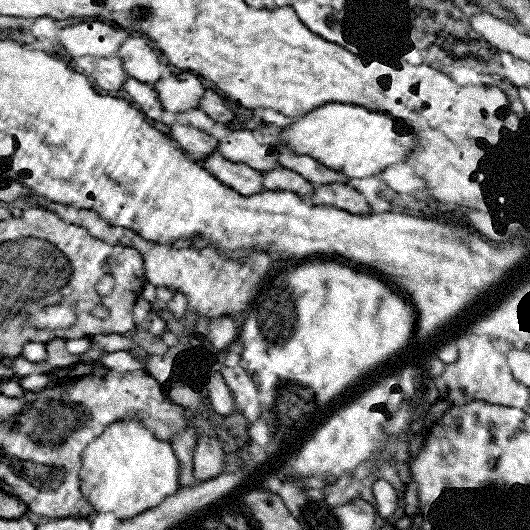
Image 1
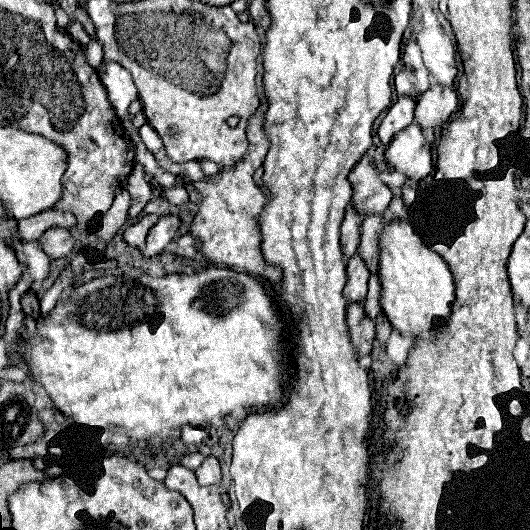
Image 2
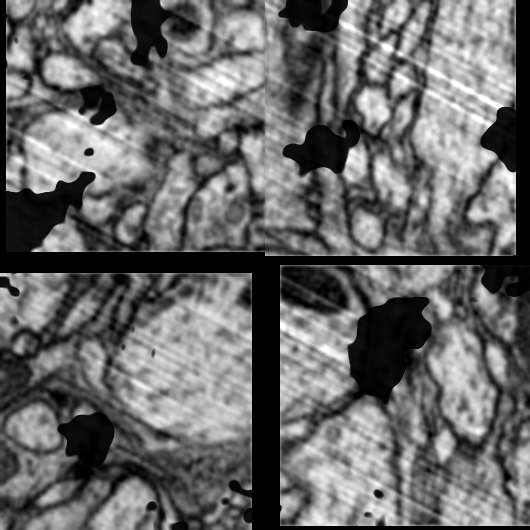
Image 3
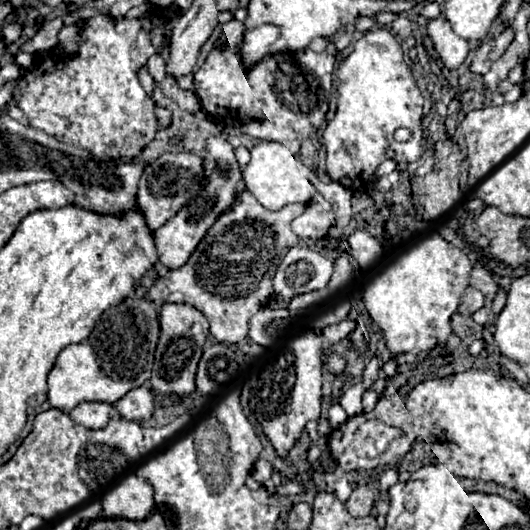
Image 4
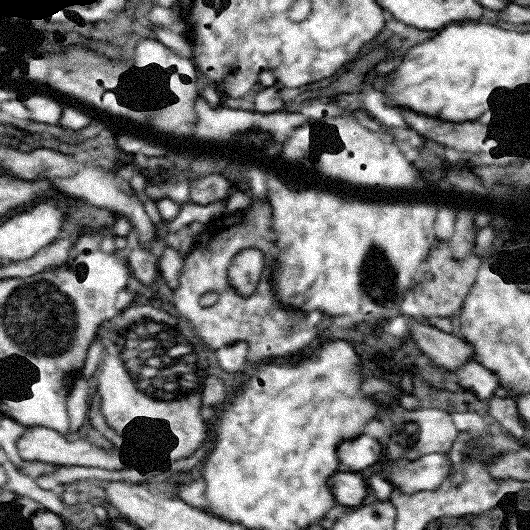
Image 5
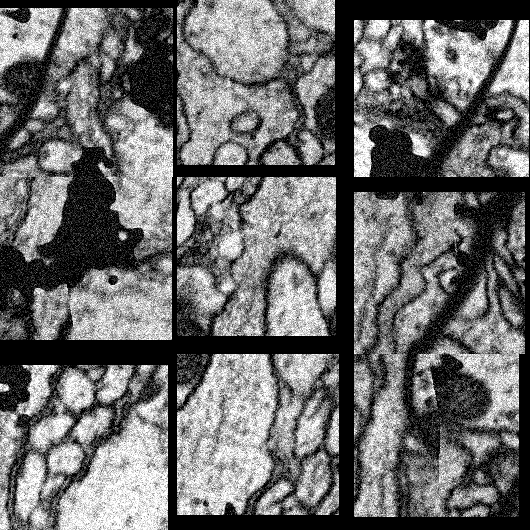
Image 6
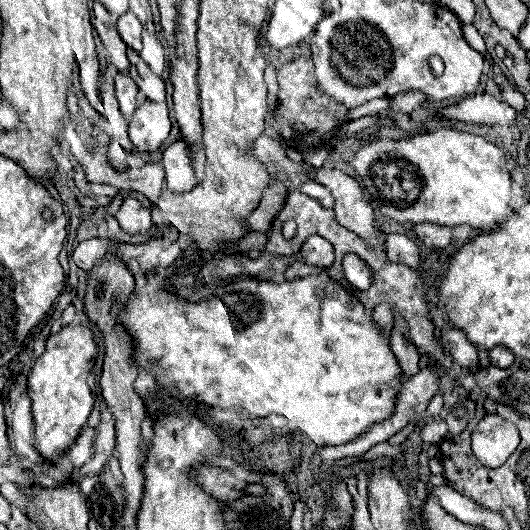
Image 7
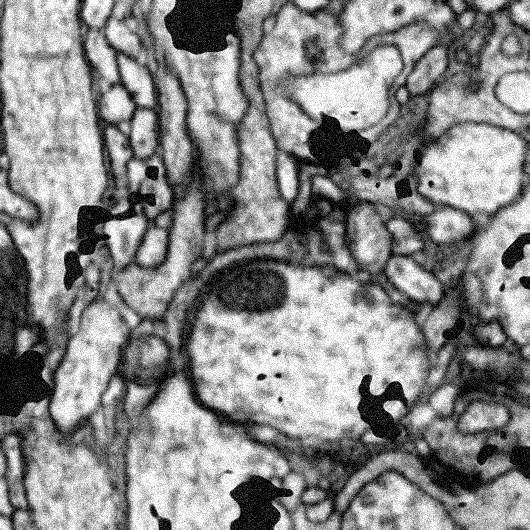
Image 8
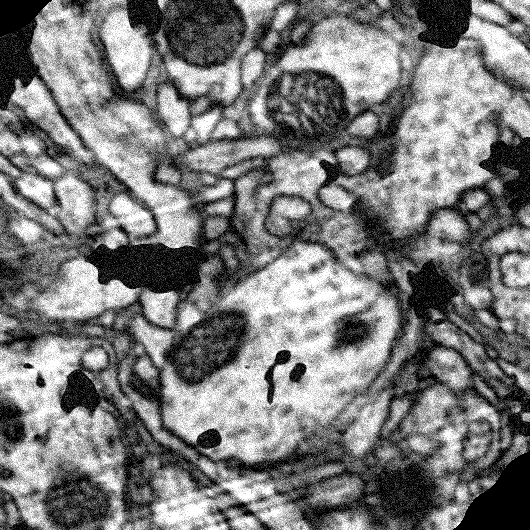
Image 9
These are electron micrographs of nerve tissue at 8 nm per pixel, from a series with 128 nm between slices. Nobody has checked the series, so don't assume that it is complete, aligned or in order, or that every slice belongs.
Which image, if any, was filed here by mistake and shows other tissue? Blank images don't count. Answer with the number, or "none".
4

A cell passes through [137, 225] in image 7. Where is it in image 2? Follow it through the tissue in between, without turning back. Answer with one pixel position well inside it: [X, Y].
[358, 276]

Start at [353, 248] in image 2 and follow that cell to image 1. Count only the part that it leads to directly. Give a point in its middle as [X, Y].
[246, 180]

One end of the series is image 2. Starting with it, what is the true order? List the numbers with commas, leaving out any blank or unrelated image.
2, 1, 6, 8, 3, 7, 9, 5

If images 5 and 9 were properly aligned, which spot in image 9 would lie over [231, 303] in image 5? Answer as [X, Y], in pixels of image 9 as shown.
[295, 199]

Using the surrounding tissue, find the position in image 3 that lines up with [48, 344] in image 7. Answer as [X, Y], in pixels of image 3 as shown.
[485, 356]

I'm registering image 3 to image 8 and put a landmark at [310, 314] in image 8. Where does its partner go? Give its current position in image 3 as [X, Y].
[206, 321]

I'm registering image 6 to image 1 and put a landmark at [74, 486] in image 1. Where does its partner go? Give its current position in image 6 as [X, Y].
[268, 91]

